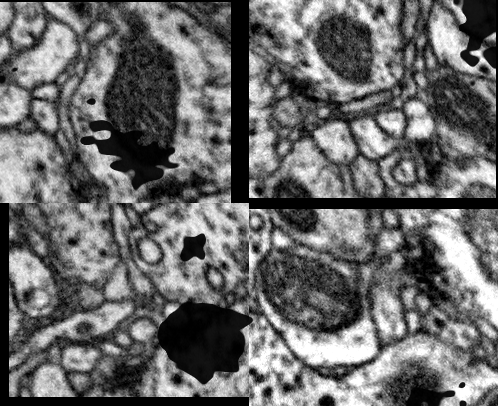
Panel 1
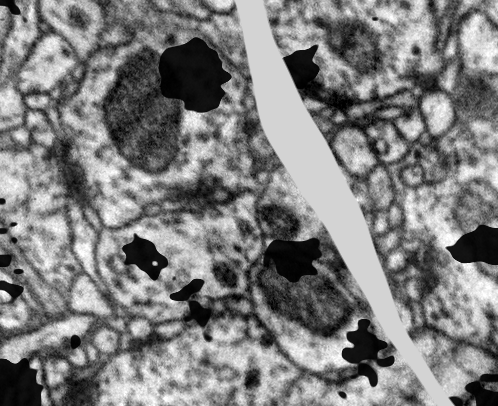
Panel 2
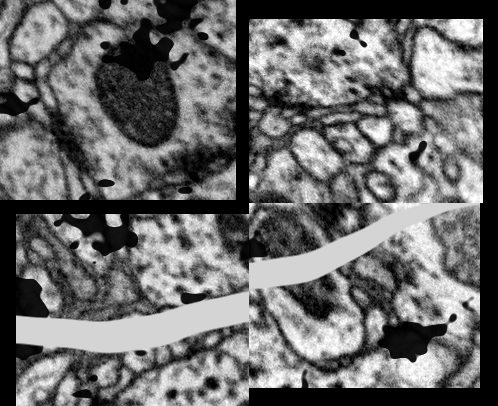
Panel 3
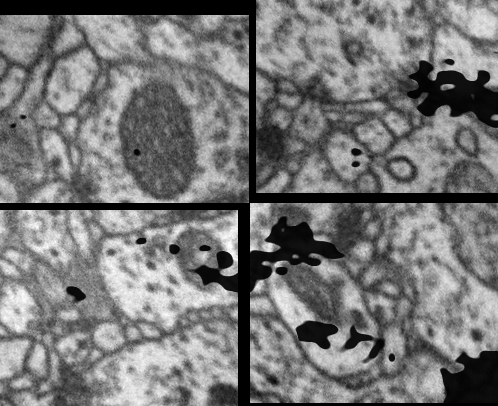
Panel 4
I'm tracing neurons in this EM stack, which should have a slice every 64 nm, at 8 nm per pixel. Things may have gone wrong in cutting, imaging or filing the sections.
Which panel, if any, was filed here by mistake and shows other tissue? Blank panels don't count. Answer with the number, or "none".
none

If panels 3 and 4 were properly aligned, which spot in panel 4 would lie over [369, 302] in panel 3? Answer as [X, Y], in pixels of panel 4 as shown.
[387, 310]

